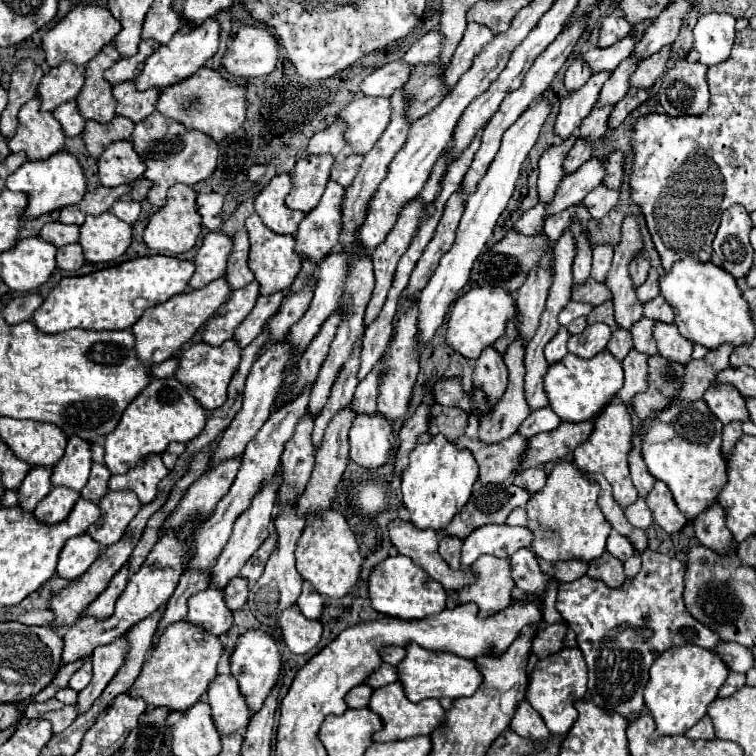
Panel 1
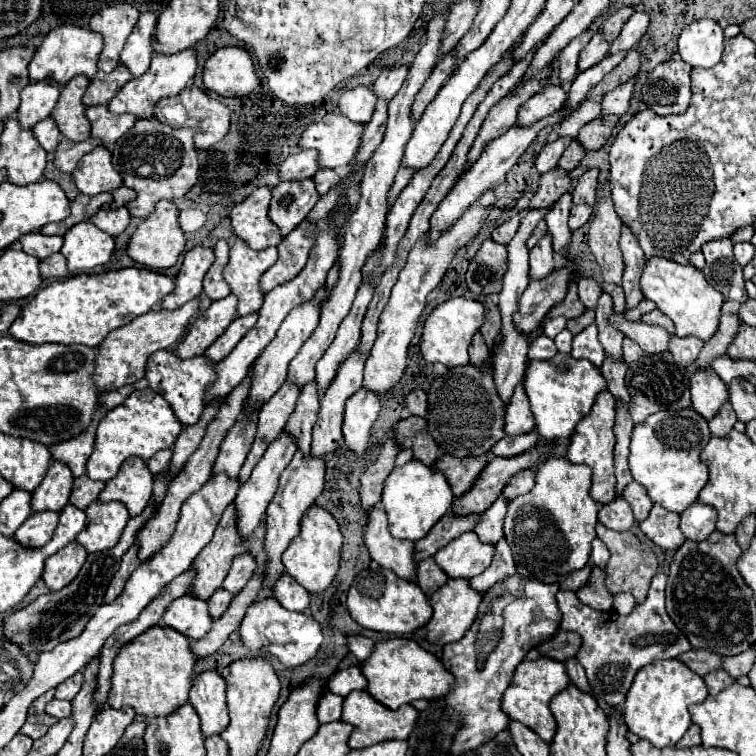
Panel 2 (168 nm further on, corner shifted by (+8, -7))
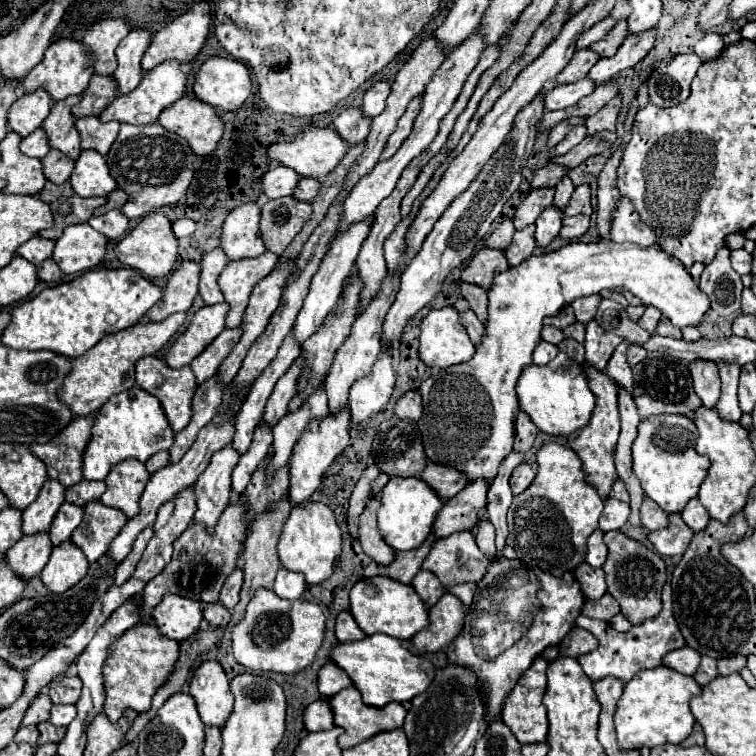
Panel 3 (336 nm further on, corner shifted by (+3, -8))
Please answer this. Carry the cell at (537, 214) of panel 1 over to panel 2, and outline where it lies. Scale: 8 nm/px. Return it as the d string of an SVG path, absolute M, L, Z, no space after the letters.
M512 216L512 218L506 220L502 226L498 226L498 228L492 232L490 238L492 238L494 242L498 242L498 244L508 244L508 242L514 238L518 226L520 226L520 216Z

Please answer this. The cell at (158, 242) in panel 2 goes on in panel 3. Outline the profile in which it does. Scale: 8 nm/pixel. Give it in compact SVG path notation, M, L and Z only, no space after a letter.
M149 213L143 217L143 221L117 243L115 247L117 259L137 271L141 271L145 277L165 277L173 271L173 265L177 263L179 251L177 251L177 237L171 229L171 221L161 213Z

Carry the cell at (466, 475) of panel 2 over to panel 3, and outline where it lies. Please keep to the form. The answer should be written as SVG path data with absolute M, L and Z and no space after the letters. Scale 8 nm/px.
M427 463L427 467L421 473L421 479L437 491L441 499L451 499L455 497L461 489L467 487L469 479L463 475L463 471L455 471L453 467L439 465L439 463Z

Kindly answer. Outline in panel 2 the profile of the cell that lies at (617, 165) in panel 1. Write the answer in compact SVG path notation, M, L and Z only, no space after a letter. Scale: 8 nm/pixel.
M586 170L580 178L576 188L572 190L574 204L596 204L596 188L598 188L598 170Z

